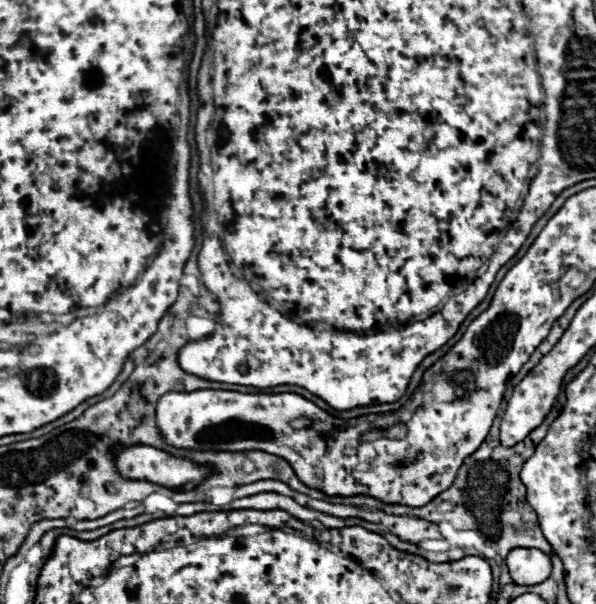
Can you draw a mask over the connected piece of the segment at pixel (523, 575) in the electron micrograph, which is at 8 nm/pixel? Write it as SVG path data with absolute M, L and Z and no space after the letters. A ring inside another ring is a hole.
M514 548L506 556L510 576L520 586L532 586L544 582L552 572L548 554L538 548Z

